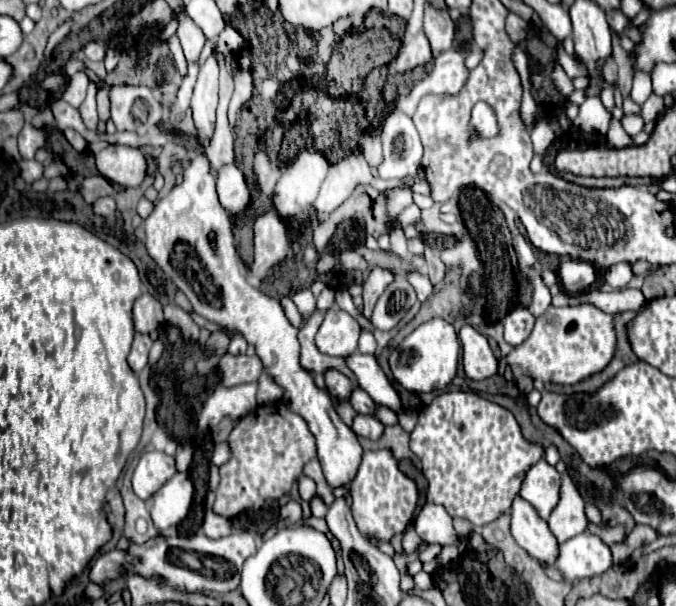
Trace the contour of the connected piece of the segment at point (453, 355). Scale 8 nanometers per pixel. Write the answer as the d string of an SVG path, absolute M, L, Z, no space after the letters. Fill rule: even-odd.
M432 319L422 323L416 331L412 331L390 355L390 369L394 379L408 391L428 393L428 391L444 391L458 375L460 363L460 341L456 329L444 319Z

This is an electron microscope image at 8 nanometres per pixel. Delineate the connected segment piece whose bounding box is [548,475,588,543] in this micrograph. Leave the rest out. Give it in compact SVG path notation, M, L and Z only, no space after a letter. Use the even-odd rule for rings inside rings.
M562 475L560 503L552 511L548 525L560 543L588 529L588 519L584 515L584 499L580 497L576 485L568 475Z

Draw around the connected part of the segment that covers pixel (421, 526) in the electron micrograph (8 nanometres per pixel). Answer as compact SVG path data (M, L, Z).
M426 503L418 517L414 519L414 527L418 535L428 543L428 545L454 545L458 541L458 533L452 525L452 517L444 507Z

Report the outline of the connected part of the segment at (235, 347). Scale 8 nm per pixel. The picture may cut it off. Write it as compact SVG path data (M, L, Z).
M236 333L232 339L230 339L230 349L228 349L232 355L244 355L246 353L246 339Z

